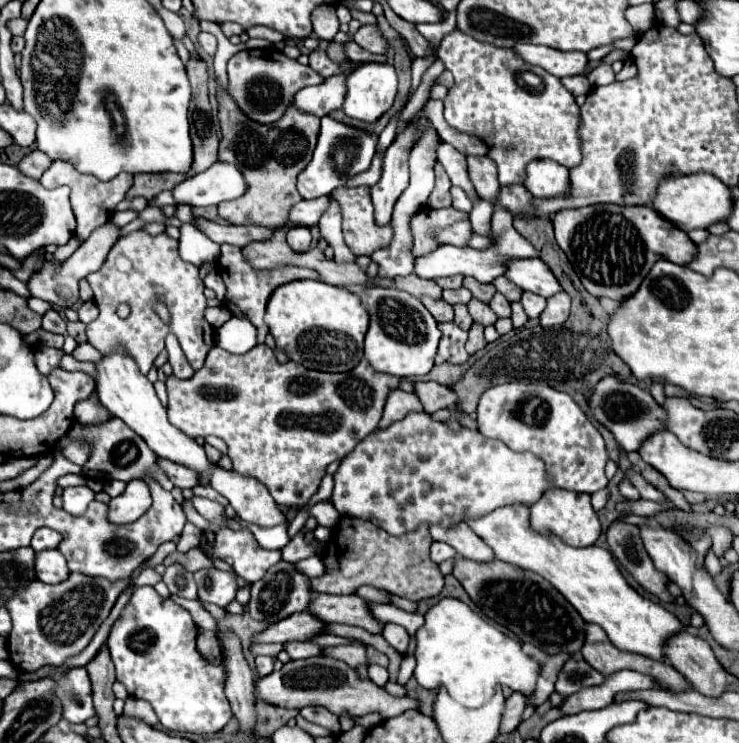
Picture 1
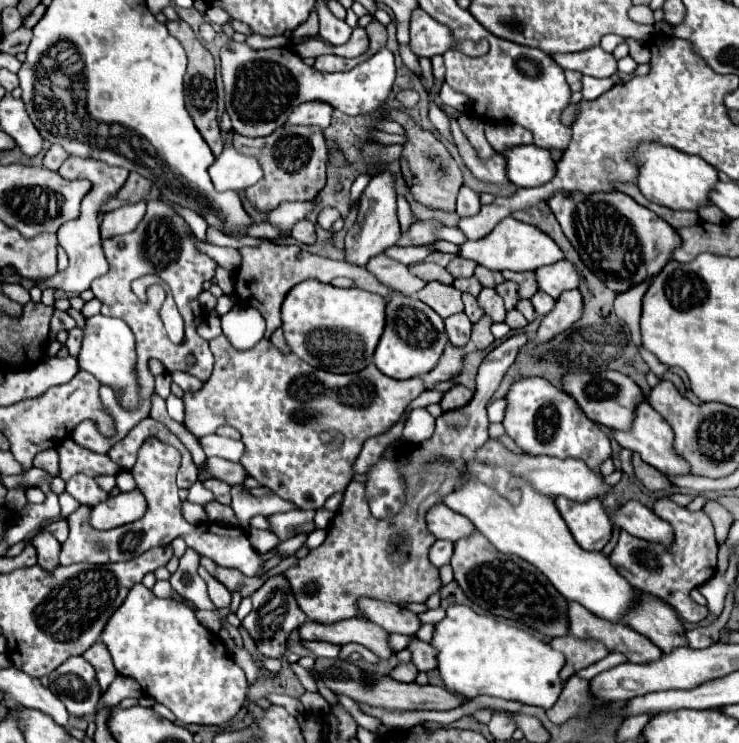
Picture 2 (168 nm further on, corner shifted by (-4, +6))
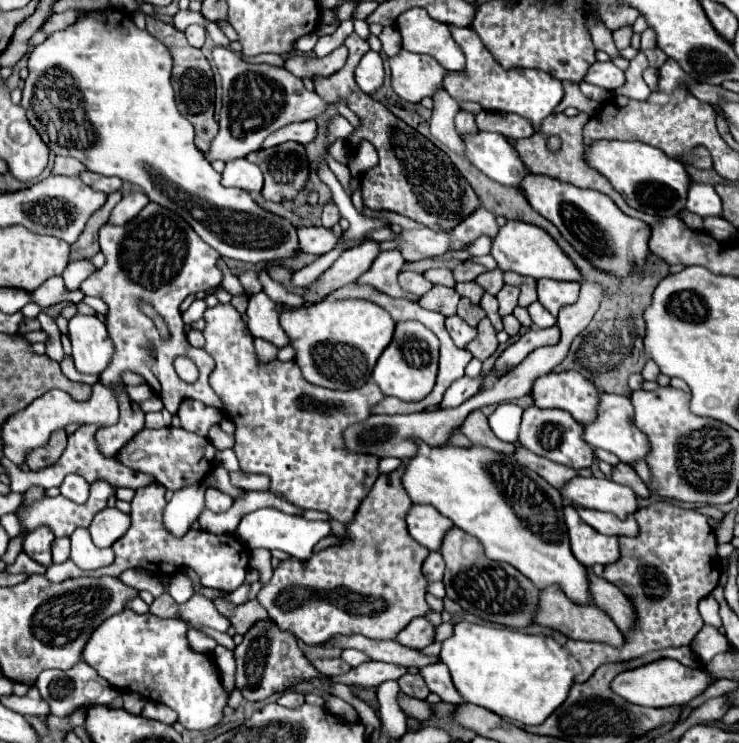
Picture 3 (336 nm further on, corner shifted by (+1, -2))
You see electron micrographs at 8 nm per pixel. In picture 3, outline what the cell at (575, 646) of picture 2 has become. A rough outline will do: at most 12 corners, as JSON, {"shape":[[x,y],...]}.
{"shape":[[640,508],[604,578],[632,598],[624,648],[568,640],[602,664],[690,644],[722,574],[708,518]]}

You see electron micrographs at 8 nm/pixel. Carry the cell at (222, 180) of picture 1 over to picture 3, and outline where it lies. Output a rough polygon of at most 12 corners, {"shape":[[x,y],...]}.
{"shape":[[246,158],[226,162],[222,184],[262,190],[262,172]]}

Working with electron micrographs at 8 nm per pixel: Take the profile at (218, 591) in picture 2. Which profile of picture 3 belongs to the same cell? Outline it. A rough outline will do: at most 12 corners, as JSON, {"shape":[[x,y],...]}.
{"shape":[[182,570],[194,584],[194,596],[180,604],[180,616],[190,624],[220,632],[230,628],[214,602],[200,592],[196,572]]}

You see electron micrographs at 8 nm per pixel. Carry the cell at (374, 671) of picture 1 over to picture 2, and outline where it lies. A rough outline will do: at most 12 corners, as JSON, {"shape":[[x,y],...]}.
{"shape":[[413,662],[399,664],[391,672],[399,682],[415,682],[419,670]]}

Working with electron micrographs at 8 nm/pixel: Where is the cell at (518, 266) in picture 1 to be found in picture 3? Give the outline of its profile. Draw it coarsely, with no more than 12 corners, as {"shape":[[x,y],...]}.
{"shape":[[538,280],[540,304],[558,310],[578,298],[578,282]]}

